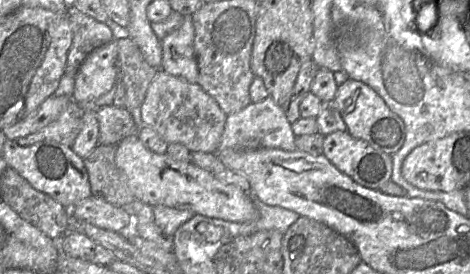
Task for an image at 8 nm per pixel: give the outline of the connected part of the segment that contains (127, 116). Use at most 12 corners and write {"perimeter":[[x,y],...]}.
{"perimeter":[[98,107],[100,144],[116,145],[139,131],[124,107]]}

